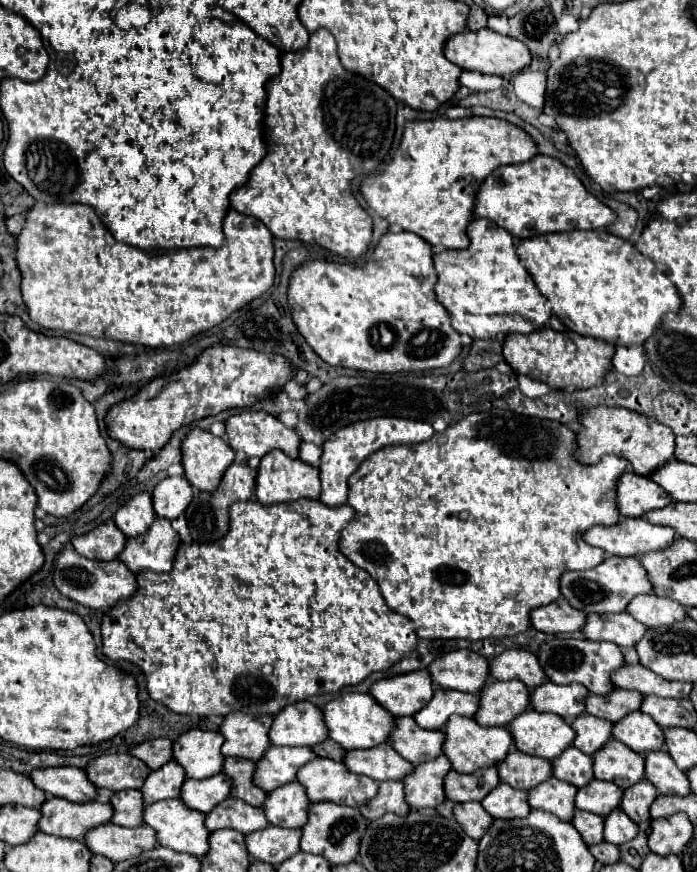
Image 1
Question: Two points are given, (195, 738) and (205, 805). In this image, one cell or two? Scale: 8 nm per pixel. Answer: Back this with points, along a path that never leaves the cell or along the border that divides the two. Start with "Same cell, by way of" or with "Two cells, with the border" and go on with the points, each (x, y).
Two cells, with the border (187, 778), (202, 780), (205, 778), (213, 777), (213, 774), (223, 772)

